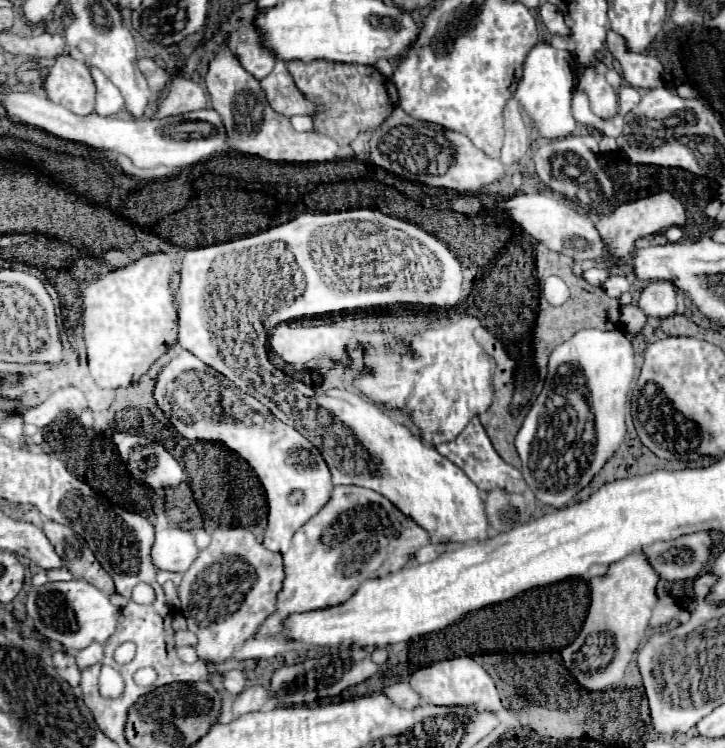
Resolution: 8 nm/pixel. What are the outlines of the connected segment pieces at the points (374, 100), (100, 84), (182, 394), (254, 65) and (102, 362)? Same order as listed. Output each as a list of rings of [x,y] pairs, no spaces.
[[[290,61],[288,71],[294,77],[296,87],[300,93],[318,105],[326,119],[312,119],[314,129],[320,135],[336,139],[340,147],[350,145],[350,139],[354,141],[360,133],[372,131],[378,125],[384,123],[384,119],[394,111],[398,105],[398,93],[394,83],[380,75],[374,67],[366,65],[342,65],[342,63],[298,63]]]
[[[92,67],[92,77],[94,77],[96,89],[98,89],[98,93],[96,93],[96,113],[102,115],[102,117],[116,115],[124,107],[124,99],[120,95],[120,91],[96,67]]]
[[[182,351],[158,373],[152,395],[184,439],[224,443],[256,471],[268,501],[266,549],[284,553],[292,535],[330,499],[330,471],[320,451],[294,427],[276,419],[258,399],[240,391],[228,377],[202,363],[190,351]]]
[[[250,23],[238,25],[230,33],[228,45],[230,45],[230,51],[238,57],[240,65],[258,81],[264,79],[276,63],[276,59],[258,43],[258,31],[254,31]]]
[[[144,255],[126,267],[86,283],[82,295],[83,338],[90,373],[100,387],[136,383],[176,343],[178,311],[174,305],[174,277],[170,287],[170,273],[172,259],[168,255]]]

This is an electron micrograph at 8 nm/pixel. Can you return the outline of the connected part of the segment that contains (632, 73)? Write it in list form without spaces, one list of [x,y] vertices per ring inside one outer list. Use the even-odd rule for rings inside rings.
[[[646,53],[636,55],[636,67],[622,67],[622,77],[634,89],[662,87],[662,63]]]

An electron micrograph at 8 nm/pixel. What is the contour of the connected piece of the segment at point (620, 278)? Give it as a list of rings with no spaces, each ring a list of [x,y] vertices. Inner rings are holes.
[[[610,275],[608,281],[604,283],[604,291],[608,297],[614,297],[614,299],[620,299],[624,293],[630,291],[630,283],[624,275]]]

